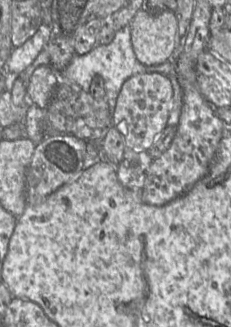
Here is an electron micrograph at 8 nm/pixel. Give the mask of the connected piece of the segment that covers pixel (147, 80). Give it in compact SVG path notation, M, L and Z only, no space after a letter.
M141 73L124 82L112 113L112 126L124 136L127 148L149 151L156 138L168 125L173 97L172 83L161 73Z

